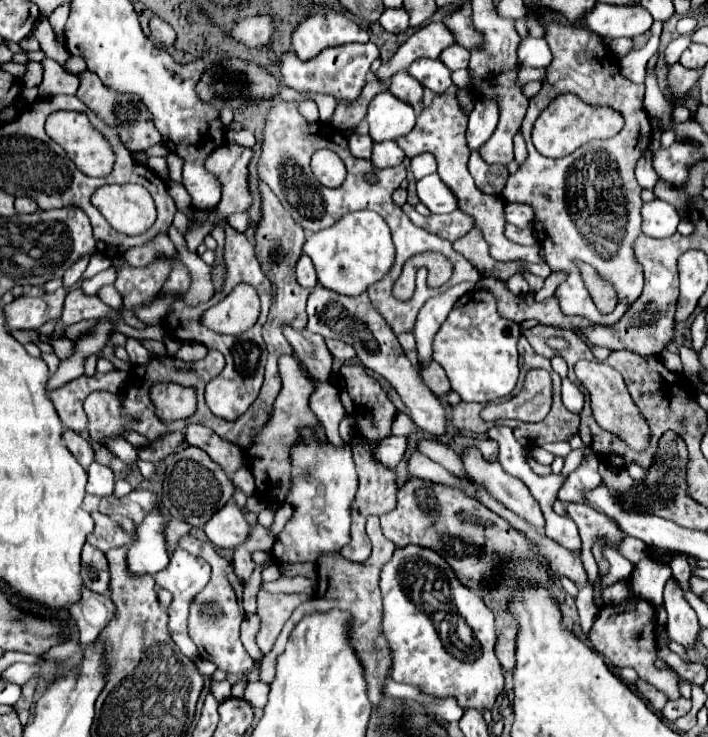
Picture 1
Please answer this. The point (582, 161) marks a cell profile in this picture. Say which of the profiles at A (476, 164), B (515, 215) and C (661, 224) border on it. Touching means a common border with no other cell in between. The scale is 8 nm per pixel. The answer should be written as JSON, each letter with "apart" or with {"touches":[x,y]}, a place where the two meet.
{"A":{"touches":[505,184]},"B":{"touches":[526,203]},"C":{"touches":[642,218]}}

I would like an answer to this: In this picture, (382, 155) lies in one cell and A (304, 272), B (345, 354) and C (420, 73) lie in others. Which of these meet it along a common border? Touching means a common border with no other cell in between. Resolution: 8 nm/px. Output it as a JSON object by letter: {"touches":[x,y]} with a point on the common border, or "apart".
{"A":"apart","B":"apart","C":"apart"}

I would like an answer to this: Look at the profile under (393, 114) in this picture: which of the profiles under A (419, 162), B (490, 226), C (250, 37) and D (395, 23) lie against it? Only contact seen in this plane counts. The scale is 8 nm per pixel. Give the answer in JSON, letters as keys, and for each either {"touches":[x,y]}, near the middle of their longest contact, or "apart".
{"A":"apart","B":{"touches":[409,132]},"C":"apart","D":"apart"}

